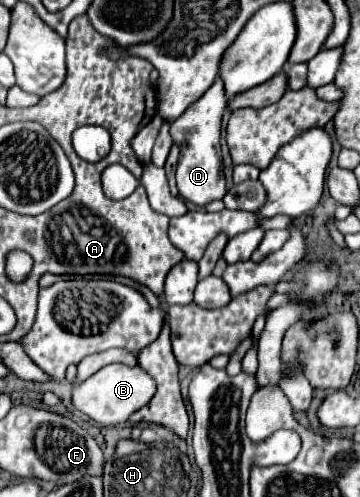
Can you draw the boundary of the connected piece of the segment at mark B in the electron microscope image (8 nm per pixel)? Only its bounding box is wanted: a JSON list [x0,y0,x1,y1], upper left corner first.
[73,364,155,426]

